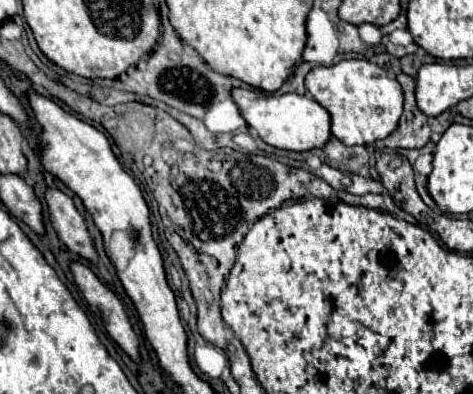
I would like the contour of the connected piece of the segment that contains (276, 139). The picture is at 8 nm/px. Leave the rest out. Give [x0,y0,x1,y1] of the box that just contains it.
[233,89,331,151]

